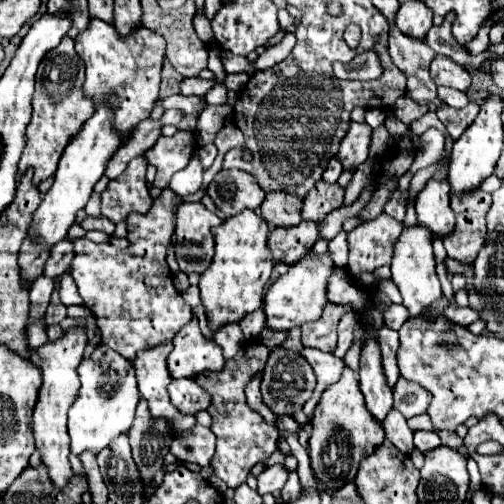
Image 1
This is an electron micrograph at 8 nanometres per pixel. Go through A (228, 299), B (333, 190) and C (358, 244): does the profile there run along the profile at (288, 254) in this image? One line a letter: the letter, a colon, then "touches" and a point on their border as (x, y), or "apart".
A: touches (267, 247)
B: touches (311, 221)
C: apart

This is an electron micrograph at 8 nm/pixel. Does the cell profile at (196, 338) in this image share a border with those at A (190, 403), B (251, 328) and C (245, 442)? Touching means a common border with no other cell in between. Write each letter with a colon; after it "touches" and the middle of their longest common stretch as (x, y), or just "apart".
A: touches (182, 377)
B: apart
C: touches (210, 371)

